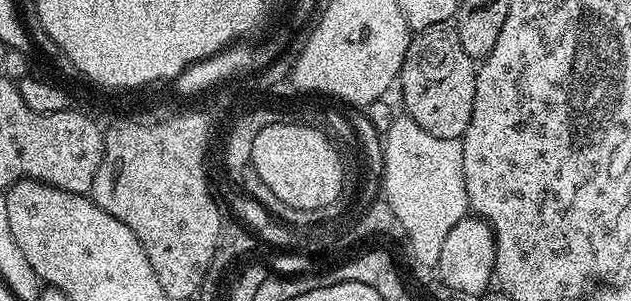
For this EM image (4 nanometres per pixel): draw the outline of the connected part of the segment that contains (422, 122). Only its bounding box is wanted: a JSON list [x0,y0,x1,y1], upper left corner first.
[399,27,477,139]

